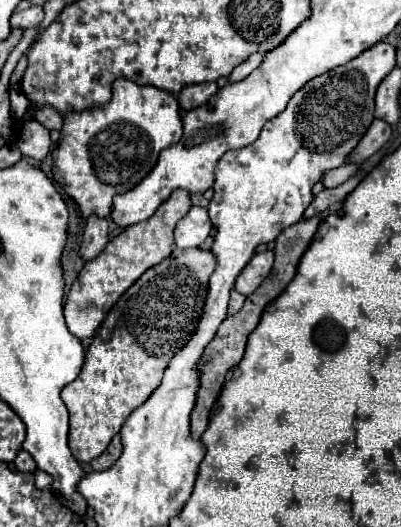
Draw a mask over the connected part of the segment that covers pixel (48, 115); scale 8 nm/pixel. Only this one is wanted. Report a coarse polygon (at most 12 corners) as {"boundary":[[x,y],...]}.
{"boundary":[[30,103],[35,119],[46,128],[62,129],[62,116],[49,105]]}

